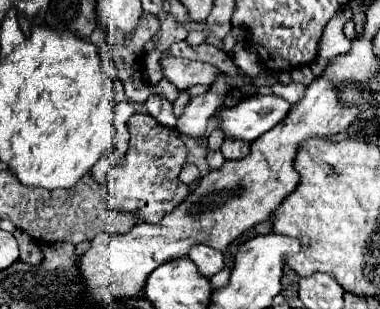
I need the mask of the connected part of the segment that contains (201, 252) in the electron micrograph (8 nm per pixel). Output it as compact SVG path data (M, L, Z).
M205 244L193 246L187 256L195 262L199 274L205 278L211 278L213 274L217 274L223 268L223 254L219 250L205 246Z

